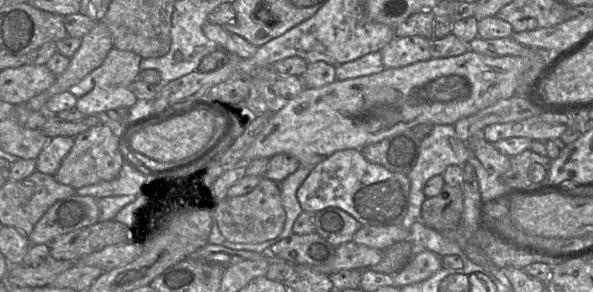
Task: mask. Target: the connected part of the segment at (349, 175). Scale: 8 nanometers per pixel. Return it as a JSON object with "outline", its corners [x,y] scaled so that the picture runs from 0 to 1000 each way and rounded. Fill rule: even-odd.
{"outline":[[[573,514],[531,565],[501,651],[501,682],[511,723],[531,729],[551,709],[568,709],[590,733],[609,771],[675,771],[685,733],[691,620],[688,599],[664,592],[646,568],[622,555],[609,514]]]}

